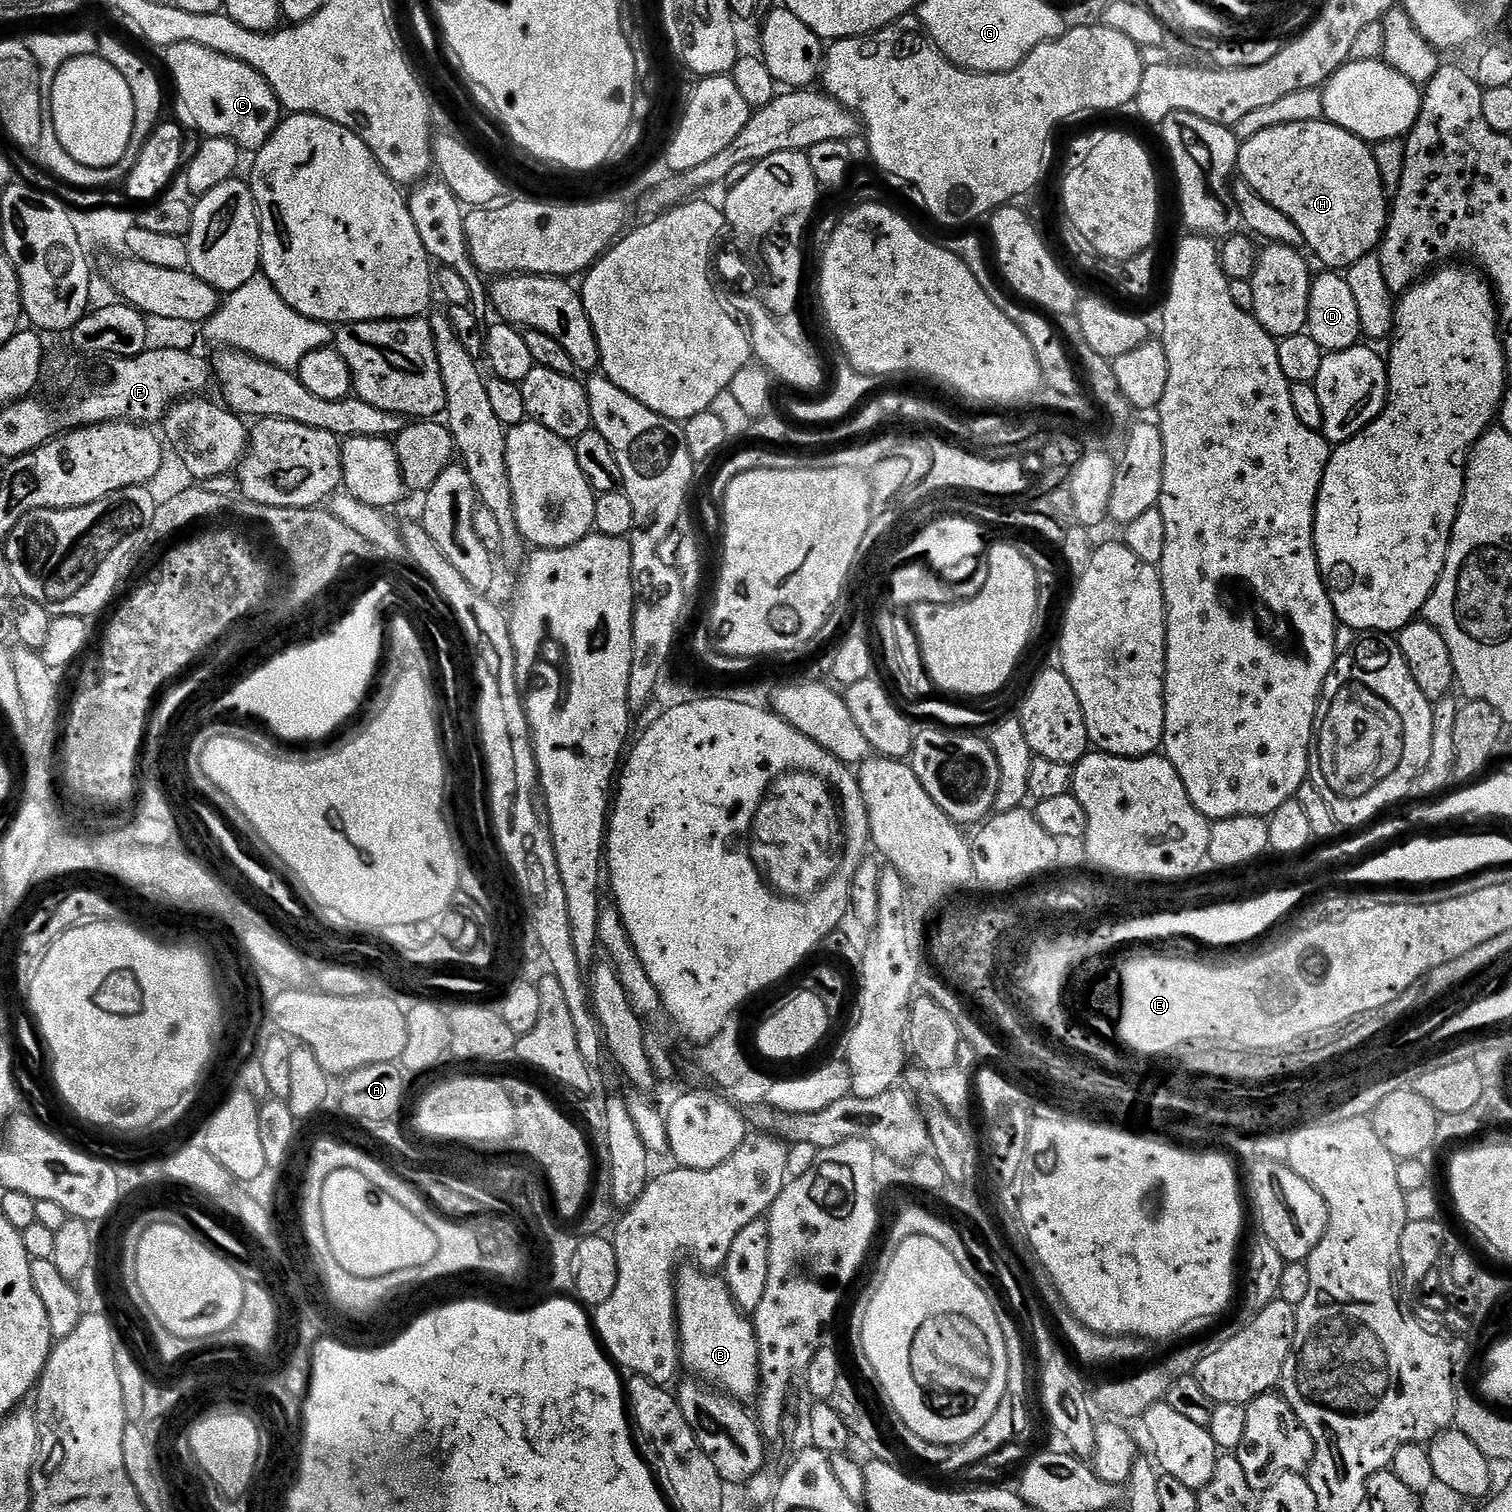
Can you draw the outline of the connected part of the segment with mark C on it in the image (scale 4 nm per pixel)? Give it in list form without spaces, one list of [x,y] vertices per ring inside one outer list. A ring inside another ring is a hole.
[[[179,44],[167,49],[168,68],[176,83],[176,92],[188,116],[204,131],[205,137],[232,140],[241,149],[258,150],[274,134],[282,119],[280,99],[272,87],[249,64],[226,58],[206,46]]]

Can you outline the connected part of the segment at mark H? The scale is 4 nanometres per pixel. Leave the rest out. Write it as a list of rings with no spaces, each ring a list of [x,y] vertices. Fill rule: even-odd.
[[[1315,120],[1314,122],[1290,122],[1286,126],[1270,126],[1270,130],[1262,130],[1262,134],[1254,134],[1254,138],[1243,141],[1240,145],[1240,153],[1236,159],[1236,167],[1243,183],[1248,184],[1259,196],[1266,198],[1274,210],[1282,210],[1298,230],[1302,230],[1302,238],[1307,251],[1317,256],[1328,270],[1347,270],[1354,262],[1373,255],[1379,249],[1380,241],[1384,239],[1384,229],[1388,227],[1388,213],[1390,211],[1390,196],[1384,190],[1382,174],[1378,174],[1378,162],[1374,162],[1372,153],[1373,145],[1367,140],[1350,134],[1350,130],[1342,130],[1342,126],[1334,126],[1329,120]]]

